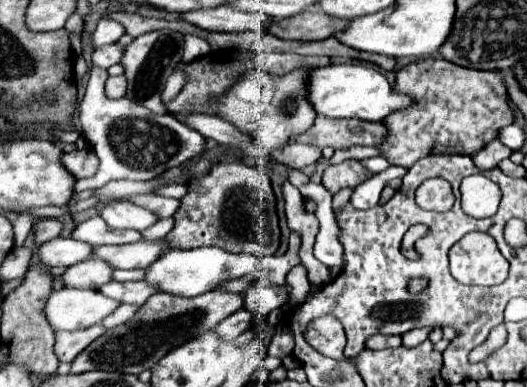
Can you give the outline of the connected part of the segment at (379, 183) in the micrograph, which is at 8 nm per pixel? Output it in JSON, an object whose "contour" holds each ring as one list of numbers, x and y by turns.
{"contour":[[392,166,380,174,374,174,372,180,366,180,354,188,354,192,350,196,350,204,356,210,366,210,366,208,378,206,380,192,386,186,386,182,392,178,404,178,406,174,408,174,408,168,402,168,402,166]]}

